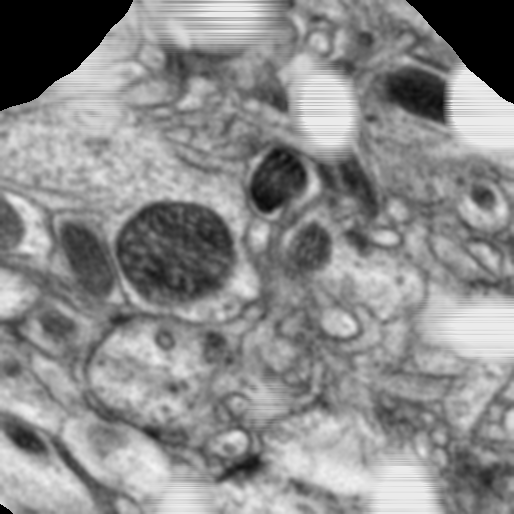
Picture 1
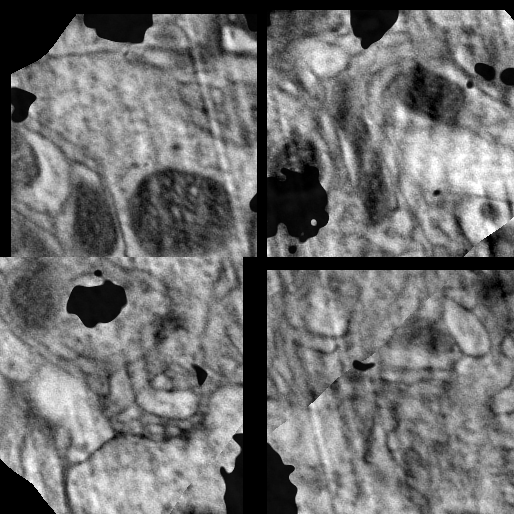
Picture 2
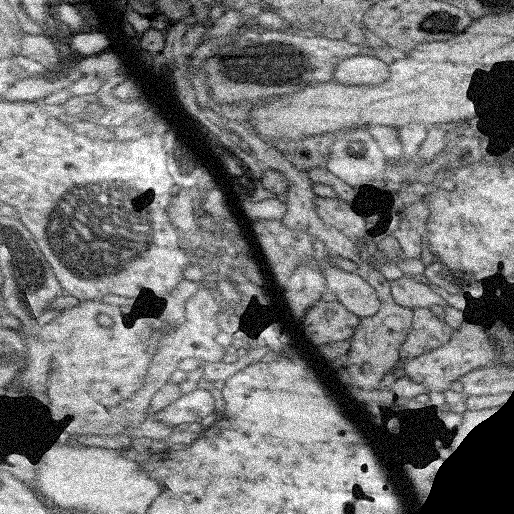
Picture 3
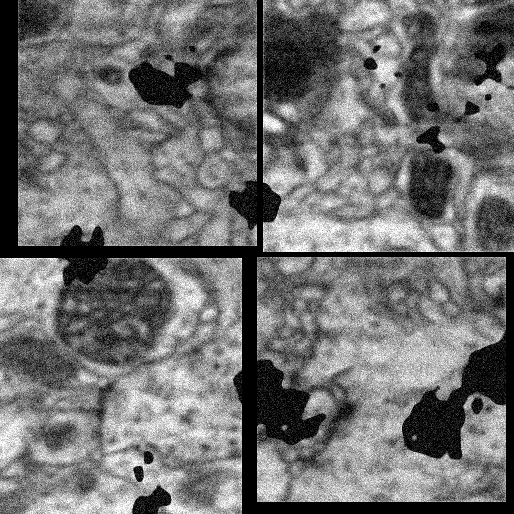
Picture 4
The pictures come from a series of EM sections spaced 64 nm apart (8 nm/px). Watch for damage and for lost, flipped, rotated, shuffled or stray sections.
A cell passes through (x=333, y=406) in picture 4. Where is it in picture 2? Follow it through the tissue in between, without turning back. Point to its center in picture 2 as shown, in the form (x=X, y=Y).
(x=183, y=403)

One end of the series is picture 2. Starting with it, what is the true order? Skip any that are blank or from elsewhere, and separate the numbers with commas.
2, 3, 1, 4

